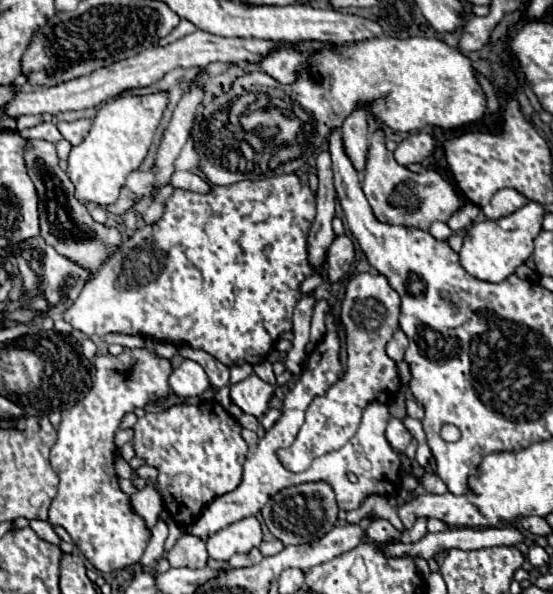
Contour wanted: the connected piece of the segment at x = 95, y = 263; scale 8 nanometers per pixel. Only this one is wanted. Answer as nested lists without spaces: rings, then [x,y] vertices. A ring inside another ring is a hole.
[[[32,140],[24,148],[24,156],[26,156],[30,178],[34,180],[34,186],[38,188],[38,198],[40,198],[40,236],[60,256],[88,270],[88,276],[94,276],[98,268],[118,250],[122,242],[120,230],[92,220],[86,208],[86,202],[80,202],[74,196],[74,184],[70,182],[66,172],[58,168],[58,156],[56,156],[54,144],[44,140]]]

